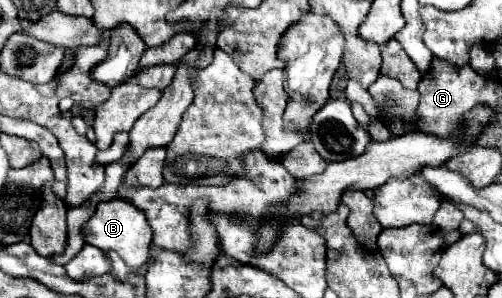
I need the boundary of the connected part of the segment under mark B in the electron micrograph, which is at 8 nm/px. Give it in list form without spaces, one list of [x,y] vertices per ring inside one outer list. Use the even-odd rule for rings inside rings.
[[[117,198],[111,202],[99,202],[95,208],[95,214],[83,226],[83,234],[85,234],[87,244],[97,246],[103,252],[115,250],[125,260],[125,264],[131,268],[137,268],[149,260],[153,232],[145,220],[145,214],[127,200]]]

